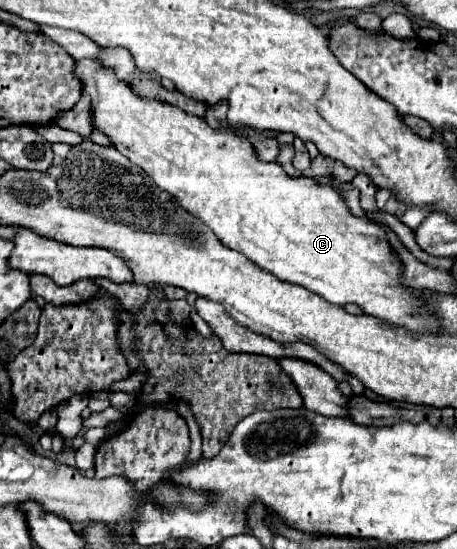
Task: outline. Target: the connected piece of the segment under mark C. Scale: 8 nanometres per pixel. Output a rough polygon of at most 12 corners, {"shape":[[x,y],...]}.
{"shape":[[75,60],[103,132],[279,280],[437,330],[331,186]]}

